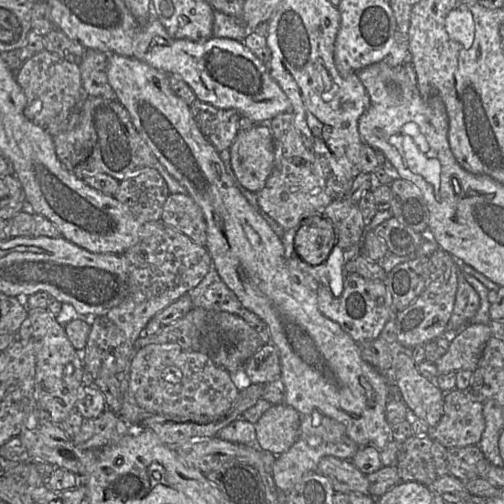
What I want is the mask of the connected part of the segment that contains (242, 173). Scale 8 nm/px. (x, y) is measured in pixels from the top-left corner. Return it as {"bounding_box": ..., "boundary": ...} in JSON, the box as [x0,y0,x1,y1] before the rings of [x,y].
{"bounding_box":[230,123,274,193],"boundary":[[[258,123],[248,130],[239,131],[230,147],[230,155],[232,168],[238,181],[247,190],[257,193],[264,187],[274,167],[274,144],[269,125]]]}

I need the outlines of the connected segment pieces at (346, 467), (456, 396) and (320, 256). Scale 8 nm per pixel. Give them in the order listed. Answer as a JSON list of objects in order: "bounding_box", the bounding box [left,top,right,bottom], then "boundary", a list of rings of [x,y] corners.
[{"bounding_box":[316,456,370,495],"boundary":[[[325,456],[319,461],[316,472],[330,480],[336,493],[356,492],[370,495],[367,476],[351,460]]]},{"bounding_box":[429,391,485,449],"boundary":[[[469,391],[445,393],[443,415],[429,436],[448,449],[478,446],[485,430],[483,403]]]},{"bounding_box":[294,215,335,266],"boundary":[[[320,215],[305,218],[294,237],[298,257],[309,266],[324,263],[335,244],[334,227],[330,219]]]}]

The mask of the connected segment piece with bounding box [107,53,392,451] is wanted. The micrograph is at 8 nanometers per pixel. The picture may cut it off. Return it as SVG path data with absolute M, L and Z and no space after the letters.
M115 53L107 55L108 82L118 101L127 109L134 127L158 161L186 189L203 212L207 224L205 247L211 256L212 268L235 293L243 307L266 324L270 343L279 354L281 379L285 386L284 403L293 407L302 417L318 410L342 423L346 436L360 448L372 446L379 451L383 450L392 440L392 427L386 420L385 413L392 388L385 374L368 364L363 359L358 344L339 324L320 312L317 295L319 284L309 273L299 269L297 262L286 258L281 237L235 187L219 152L199 129L190 106L171 89L170 75L133 57Z

